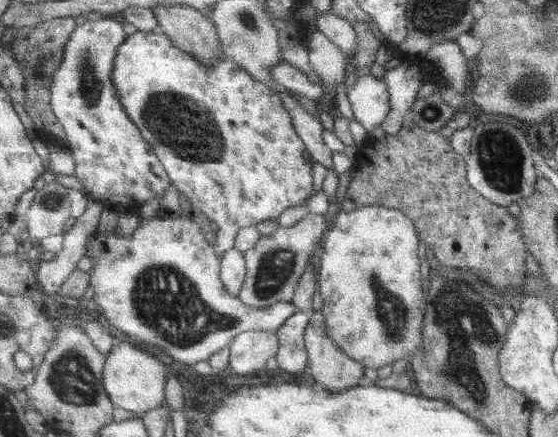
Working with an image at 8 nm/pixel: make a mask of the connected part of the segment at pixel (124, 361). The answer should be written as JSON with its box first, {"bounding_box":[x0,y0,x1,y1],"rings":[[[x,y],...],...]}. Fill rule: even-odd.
{"bounding_box":[105,341,169,415],"rings":[[[130,341],[117,342],[105,365],[105,389],[115,407],[141,415],[160,409],[167,403],[167,375],[169,367],[159,357],[139,349]]]}

